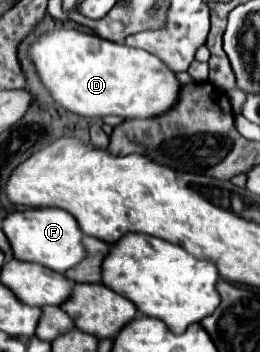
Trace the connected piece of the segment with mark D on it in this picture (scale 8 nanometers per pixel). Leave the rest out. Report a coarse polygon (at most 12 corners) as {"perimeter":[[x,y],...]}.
{"perimeter":[[73,28],[29,58],[79,116],[151,118],[179,80],[153,54]]}

